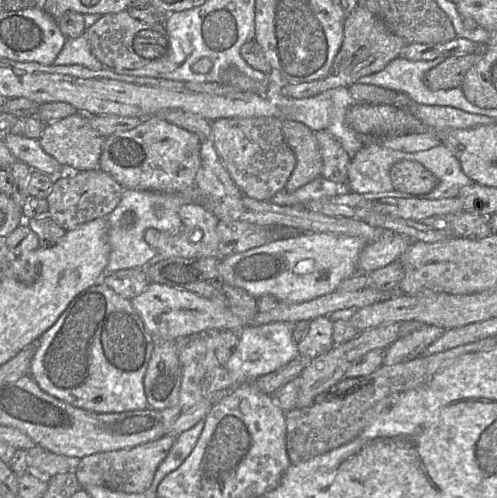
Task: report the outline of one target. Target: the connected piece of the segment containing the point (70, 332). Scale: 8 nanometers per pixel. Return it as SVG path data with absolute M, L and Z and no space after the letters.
M106 284L93 285L79 293L56 323L37 341L29 376L48 394L95 413L146 410L144 376L153 350L153 337L146 329L131 300L117 294Z

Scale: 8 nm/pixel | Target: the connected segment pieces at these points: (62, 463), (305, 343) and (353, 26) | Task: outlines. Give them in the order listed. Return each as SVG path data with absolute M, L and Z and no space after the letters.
M40 447L27 451L29 473L39 479L49 479L56 474L74 471L78 458L68 458L50 453Z
M327 316L312 319L307 335L298 342L299 355L307 361L328 352L333 346L333 323Z
M359 5L344 19L343 31L342 45L327 76L308 83L287 84L283 88L286 97L306 99L332 88L350 87L359 83L359 78L383 70L399 57L402 48L407 45L381 19Z

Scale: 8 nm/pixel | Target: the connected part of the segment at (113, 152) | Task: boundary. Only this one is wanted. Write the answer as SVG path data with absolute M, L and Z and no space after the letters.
M154 114L140 120L141 123L132 130L115 132L103 137L100 169L110 174L125 189L171 195L190 192L195 188L195 177L201 164L198 136Z

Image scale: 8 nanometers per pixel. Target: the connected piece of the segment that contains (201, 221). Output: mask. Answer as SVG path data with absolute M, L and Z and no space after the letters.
M185 204L179 209L182 227L178 233L160 232L155 229L147 229L145 240L152 246L162 259L172 257L182 258L204 258L214 257L220 260L227 258L219 250L219 239L217 236L217 225L220 220L211 212L200 205Z

